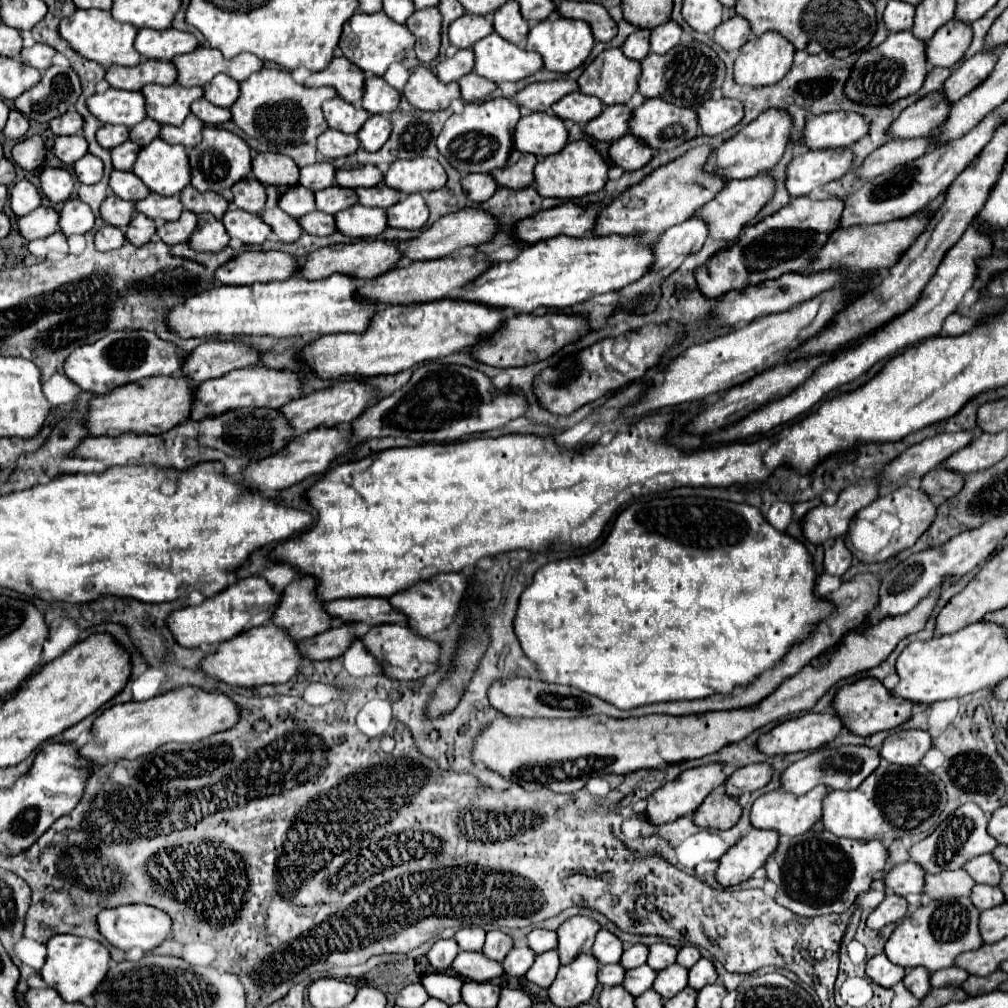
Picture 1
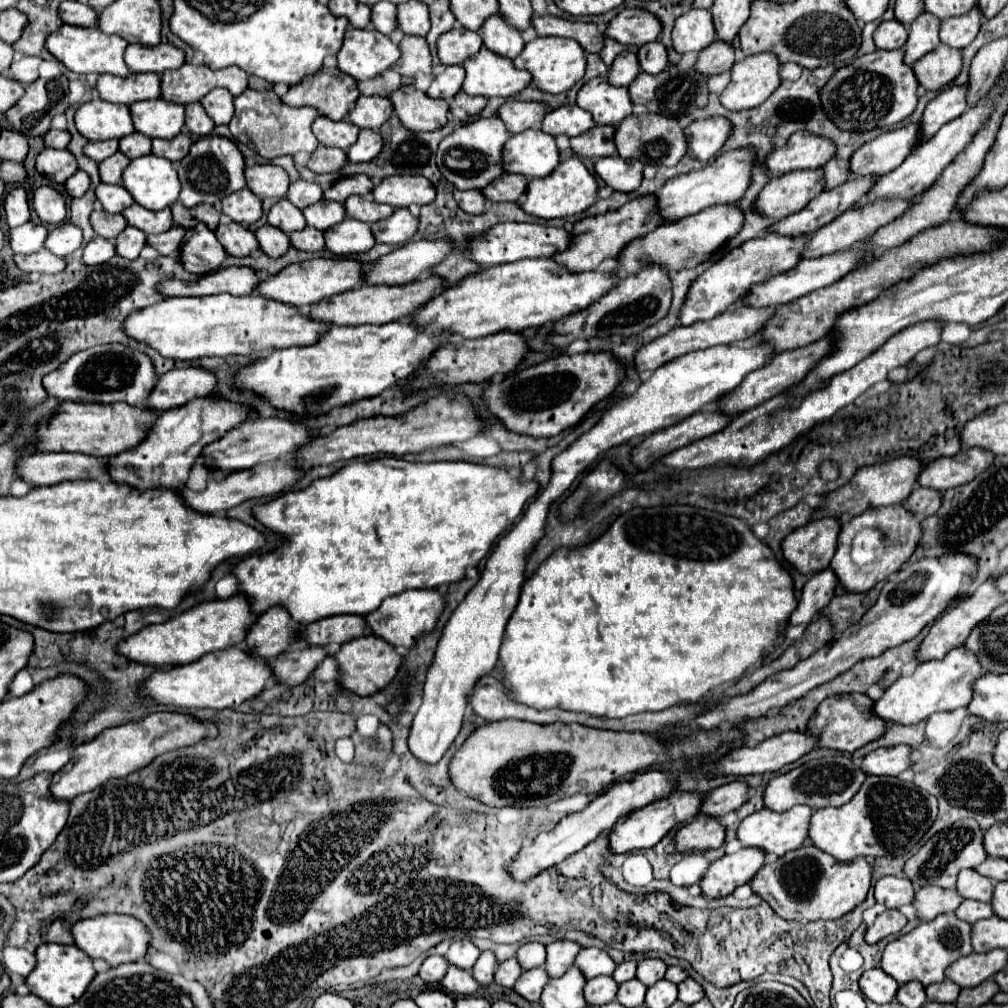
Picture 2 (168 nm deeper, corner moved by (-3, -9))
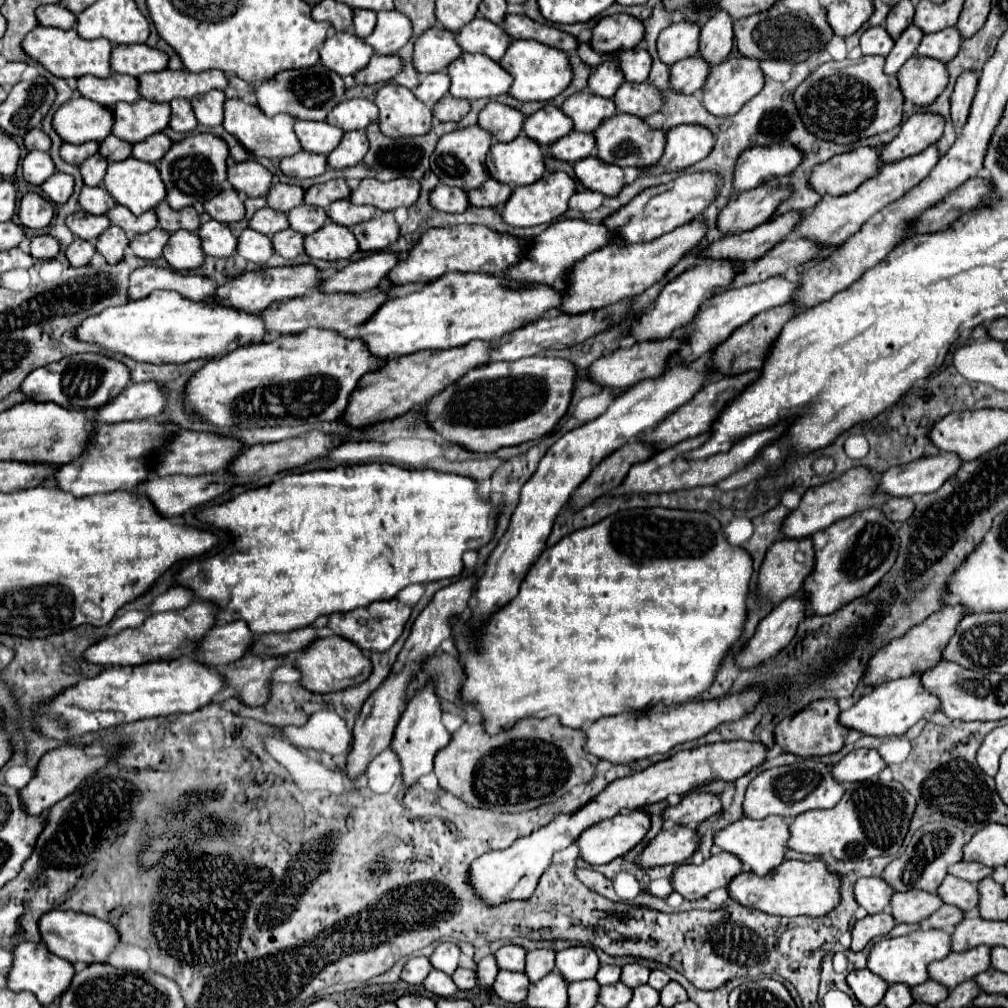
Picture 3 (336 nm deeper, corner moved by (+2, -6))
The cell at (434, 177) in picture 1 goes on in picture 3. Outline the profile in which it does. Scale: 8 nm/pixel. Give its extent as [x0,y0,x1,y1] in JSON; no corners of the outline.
[350,178,420,212]

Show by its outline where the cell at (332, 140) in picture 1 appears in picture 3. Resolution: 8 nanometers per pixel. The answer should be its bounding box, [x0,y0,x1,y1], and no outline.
[280,150,328,178]

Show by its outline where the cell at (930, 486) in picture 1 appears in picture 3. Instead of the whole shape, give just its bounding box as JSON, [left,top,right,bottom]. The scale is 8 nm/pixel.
[882,498,914,524]

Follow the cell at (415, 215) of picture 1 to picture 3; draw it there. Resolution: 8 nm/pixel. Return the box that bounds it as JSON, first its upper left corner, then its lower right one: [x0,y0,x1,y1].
[352,212,400,252]

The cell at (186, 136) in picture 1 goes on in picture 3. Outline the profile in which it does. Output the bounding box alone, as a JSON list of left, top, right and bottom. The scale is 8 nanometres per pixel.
[132,134,172,164]

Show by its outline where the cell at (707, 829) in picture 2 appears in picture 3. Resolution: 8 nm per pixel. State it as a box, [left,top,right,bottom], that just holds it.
[638,824,700,870]

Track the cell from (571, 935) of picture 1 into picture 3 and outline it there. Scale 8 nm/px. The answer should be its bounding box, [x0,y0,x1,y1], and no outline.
[524,950,556,982]

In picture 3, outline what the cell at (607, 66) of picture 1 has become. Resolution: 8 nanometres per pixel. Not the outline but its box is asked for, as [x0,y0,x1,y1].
[562,90,616,132]

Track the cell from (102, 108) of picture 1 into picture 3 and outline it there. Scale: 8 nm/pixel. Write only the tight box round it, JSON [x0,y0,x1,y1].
[52,98,112,144]

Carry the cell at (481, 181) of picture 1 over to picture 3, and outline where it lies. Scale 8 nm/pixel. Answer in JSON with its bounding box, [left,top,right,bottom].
[430,184,468,214]

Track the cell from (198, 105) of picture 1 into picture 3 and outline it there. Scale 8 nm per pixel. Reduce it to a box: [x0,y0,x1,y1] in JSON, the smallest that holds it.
[170,100,196,132]

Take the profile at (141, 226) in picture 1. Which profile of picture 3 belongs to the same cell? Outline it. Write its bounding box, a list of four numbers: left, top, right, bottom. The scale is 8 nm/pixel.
[96,226,128,264]

